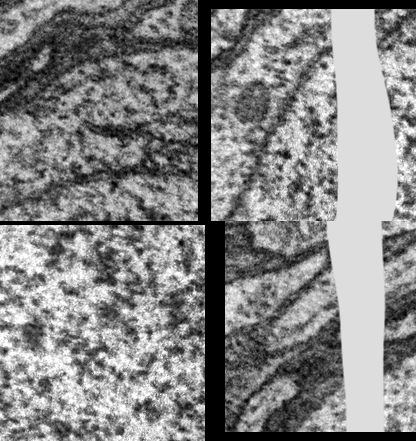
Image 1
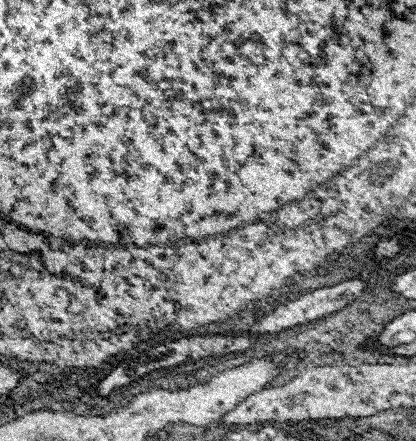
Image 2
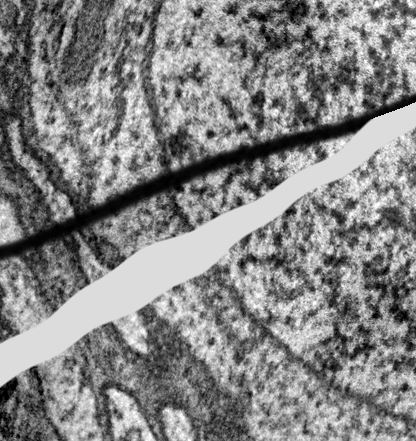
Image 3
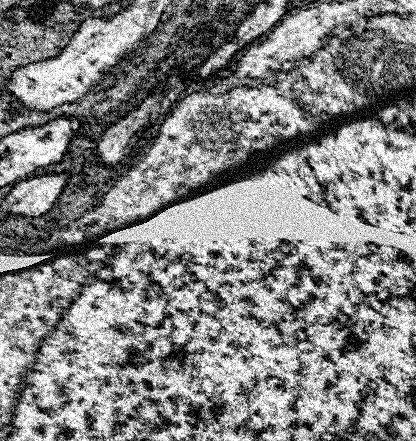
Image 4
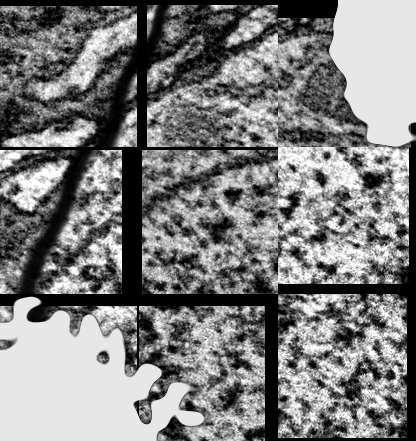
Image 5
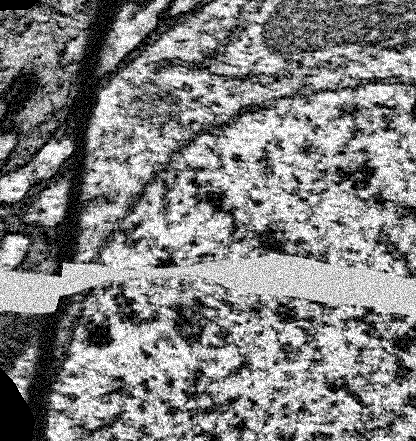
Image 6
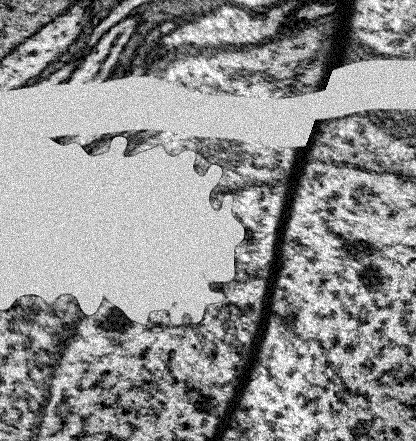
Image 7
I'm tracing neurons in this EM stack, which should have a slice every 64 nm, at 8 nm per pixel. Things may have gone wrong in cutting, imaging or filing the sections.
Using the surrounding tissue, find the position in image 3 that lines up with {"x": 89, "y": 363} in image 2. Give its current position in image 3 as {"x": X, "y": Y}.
{"x": 46, "y": 135}

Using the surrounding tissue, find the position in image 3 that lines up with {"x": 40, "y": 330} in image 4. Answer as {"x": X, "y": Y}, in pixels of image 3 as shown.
{"x": 308, "y": 386}

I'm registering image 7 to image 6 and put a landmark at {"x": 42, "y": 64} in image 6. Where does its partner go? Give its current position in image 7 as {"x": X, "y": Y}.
{"x": 72, "y": 18}

